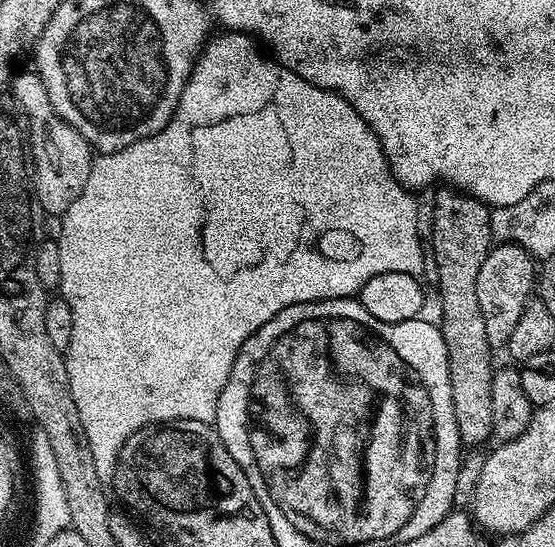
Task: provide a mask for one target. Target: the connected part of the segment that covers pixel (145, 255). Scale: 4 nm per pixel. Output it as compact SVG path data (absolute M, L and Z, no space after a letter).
M220 31L220 34L215 37L216 34L205 44L200 56L196 58L196 63L192 66L192 73L188 76L187 83L184 84L180 102L170 123L166 123L166 127L162 127L162 131L141 141L130 143L130 147L122 147L113 153L100 153L92 162L90 179L86 179L86 187L82 187L82 195L78 195L78 199L74 199L74 203L70 203L70 207L62 215L62 235L58 240L60 258L62 259L62 275L58 293L59 296L66 299L66 303L70 303L70 311L74 311L74 339L70 339L70 347L66 350L68 378L70 379L70 391L74 395L74 403L78 407L78 415L82 419L82 427L88 436L90 451L94 455L94 463L96 468L101 471L115 470L116 456L124 446L124 440L142 427L169 421L215 422L216 404L220 398L220 392L224 390L224 385L228 382L228 376L234 367L234 359L238 355L238 351L246 343L249 335L259 331L266 323L270 323L270 319L274 319L274 315L278 315L278 311L298 303L307 303L307 301L329 301L335 297L352 297L359 294L366 279L374 279L374 275L382 275L386 271L402 271L413 275L425 272L422 237L420 237L419 227L416 226L416 201L412 198L415 196L405 189L390 171L388 159L384 156L380 146L380 140L374 135L370 126L364 122L362 115L358 115L358 111L354 111L354 107L346 104L335 91L311 85L306 79L302 79L297 73L290 71L285 65L281 65L279 61L269 56L249 34Z

